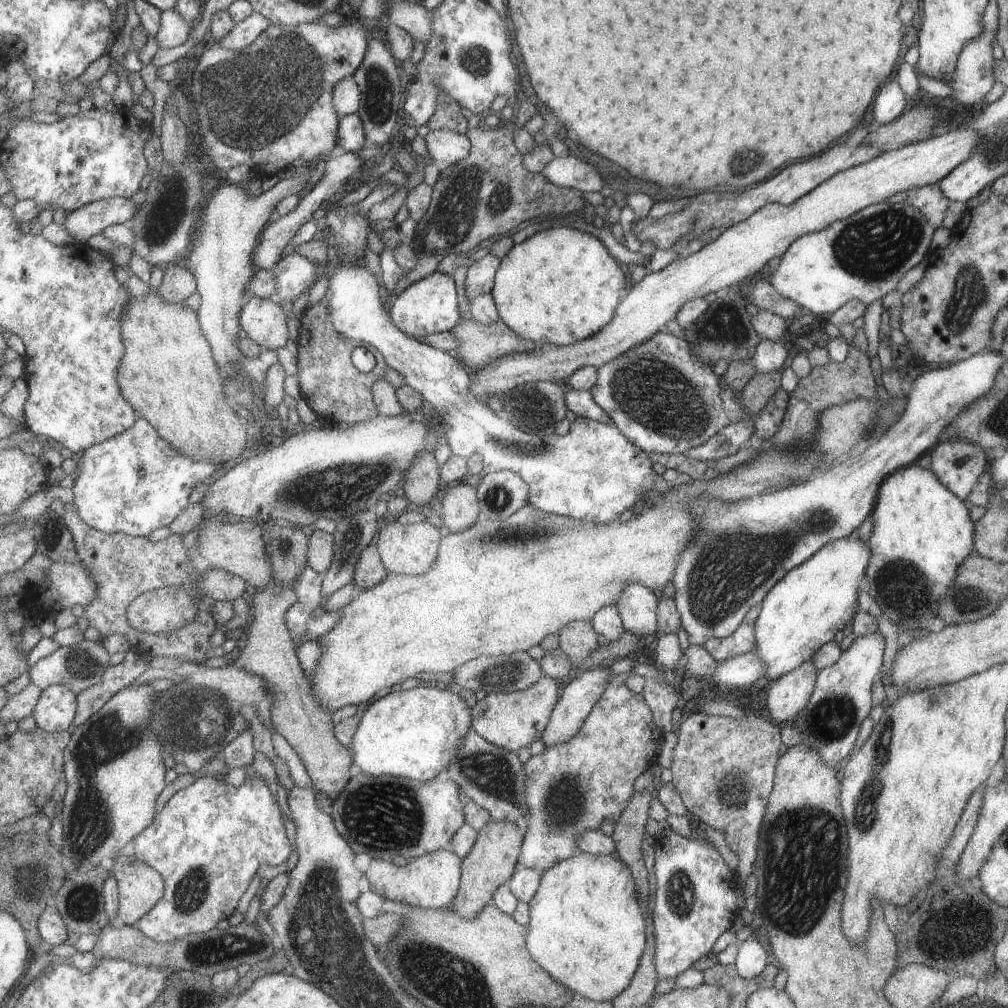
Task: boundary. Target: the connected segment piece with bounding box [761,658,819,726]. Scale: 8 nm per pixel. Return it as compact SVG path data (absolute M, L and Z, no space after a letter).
M811 658L803 662L797 670L791 670L791 674L773 680L767 694L761 694L767 718L779 726L791 724L797 714L807 706L815 690L817 674L819 670L815 668Z

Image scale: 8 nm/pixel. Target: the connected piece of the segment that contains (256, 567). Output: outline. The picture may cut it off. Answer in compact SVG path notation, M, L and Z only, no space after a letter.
M207 518L201 526L201 538L197 544L199 554L209 560L211 568L217 570L227 570L229 574L241 576L243 580L247 580L247 584L251 586L253 592L261 592L265 590L273 578L275 578L275 564L269 556L267 550L267 542L265 542L265 530L261 526L261 522L247 522L241 520L239 524L223 524L219 518Z

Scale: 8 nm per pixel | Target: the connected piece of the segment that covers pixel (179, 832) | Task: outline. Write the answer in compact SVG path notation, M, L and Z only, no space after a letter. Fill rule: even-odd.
M255 772L253 778L245 778L239 788L207 774L193 786L177 792L155 816L155 822L133 840L133 858L153 866L159 874L163 874L167 882L163 900L137 922L137 928L143 934L161 944L173 944L185 940L195 932L207 934L215 930L221 920L229 920L237 912L241 898L245 896L253 876L263 864L277 866L289 860L293 846L289 842L289 834L281 816L281 812L287 812L287 808L283 804L283 798L275 798L271 790L273 786L269 786L265 778L259 776L259 772Z

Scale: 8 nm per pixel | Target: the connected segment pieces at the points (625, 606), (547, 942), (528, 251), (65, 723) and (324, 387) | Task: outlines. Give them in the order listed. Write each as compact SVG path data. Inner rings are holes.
M631 584L623 590L617 608L621 610L627 634L659 636L659 594L645 584Z
M579 852L575 858L563 860L553 870L545 872L537 896L531 906L531 934L527 936L533 958L563 986L577 996L587 996L593 1002L613 1002L635 980L645 954L645 916L639 904L639 888L635 886L631 868L613 856L595 856Z
M553 226L541 230L523 244L517 244L503 258L503 266L499 268L497 284L491 294L497 302L501 320L505 320L515 334L531 342L545 342L549 346L575 346L577 342L597 336L609 326L609 322L613 322L623 306L623 300L629 298L631 286L633 284L621 268L621 262L609 254L597 236L571 226Z
M51 686L43 692L35 708L35 724L51 734L67 732L77 714L77 692L67 686Z
M325 296L323 302L317 306L307 308L301 314L301 328L299 328L299 388L303 390L303 398L309 400L311 408L321 416L321 420L337 422L351 422L351 424L365 424L379 416L379 408L375 404L373 388L385 376L389 362L385 360L383 352L375 346L363 344L363 340L345 338L333 324L329 312L329 300ZM357 346L365 346L375 356L375 370L371 374L361 374L353 362L351 354Z

